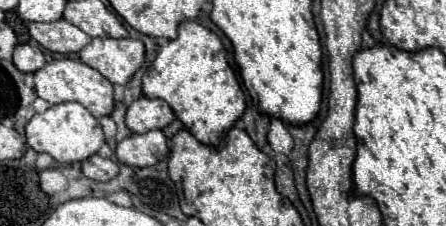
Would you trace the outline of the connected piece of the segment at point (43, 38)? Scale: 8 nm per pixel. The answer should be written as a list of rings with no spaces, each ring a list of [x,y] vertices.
[[[62,20],[48,22],[48,24],[36,24],[32,22],[28,26],[30,36],[44,46],[46,50],[58,52],[58,54],[70,54],[70,52],[80,52],[92,38],[82,32],[78,26]]]

